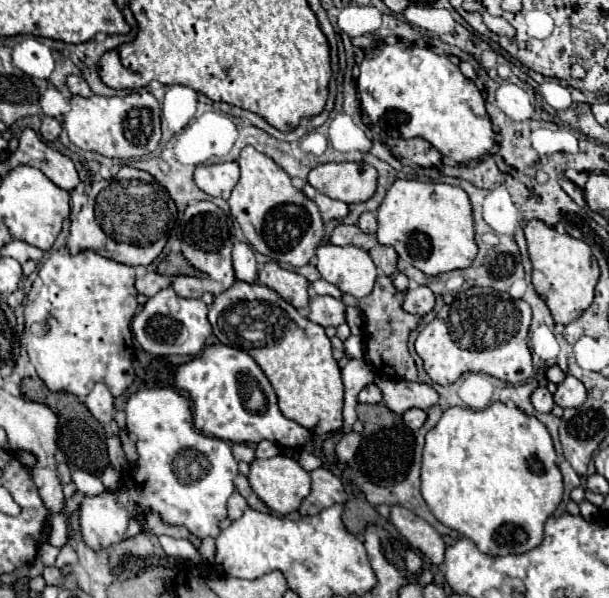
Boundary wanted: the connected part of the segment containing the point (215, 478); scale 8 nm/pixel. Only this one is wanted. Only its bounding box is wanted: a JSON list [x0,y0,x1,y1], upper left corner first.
[79,388,237,550]

